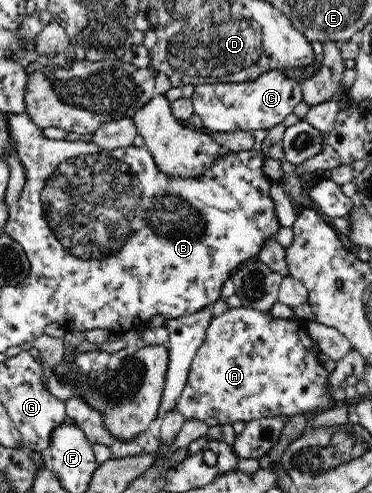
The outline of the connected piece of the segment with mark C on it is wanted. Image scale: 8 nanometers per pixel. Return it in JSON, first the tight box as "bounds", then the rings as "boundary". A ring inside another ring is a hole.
{"bounds":[191,70,303,134],"boundary":[[[269,70],[252,82],[195,85],[191,101],[195,114],[204,123],[203,130],[210,134],[268,131],[294,113],[296,105],[303,101],[301,85],[301,81],[287,77],[280,70]]]}

